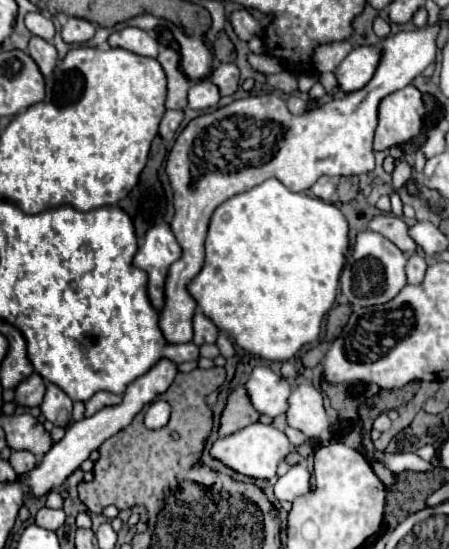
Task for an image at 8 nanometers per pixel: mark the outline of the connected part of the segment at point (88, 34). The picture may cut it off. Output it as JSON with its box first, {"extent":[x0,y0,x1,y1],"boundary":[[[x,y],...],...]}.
{"extent":[61,18,95,44],"boundary":[[[67,18],[61,36],[67,44],[79,44],[91,40],[95,34],[95,26],[83,18]]]}

